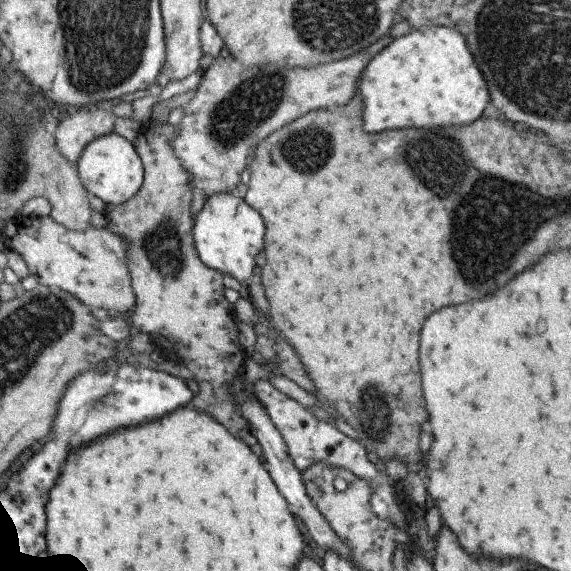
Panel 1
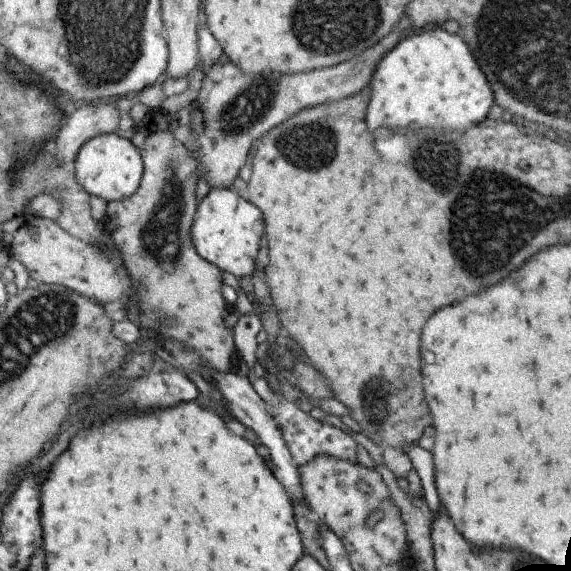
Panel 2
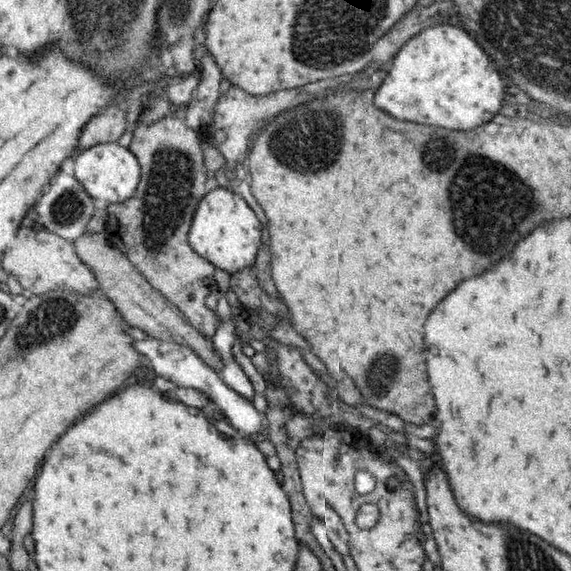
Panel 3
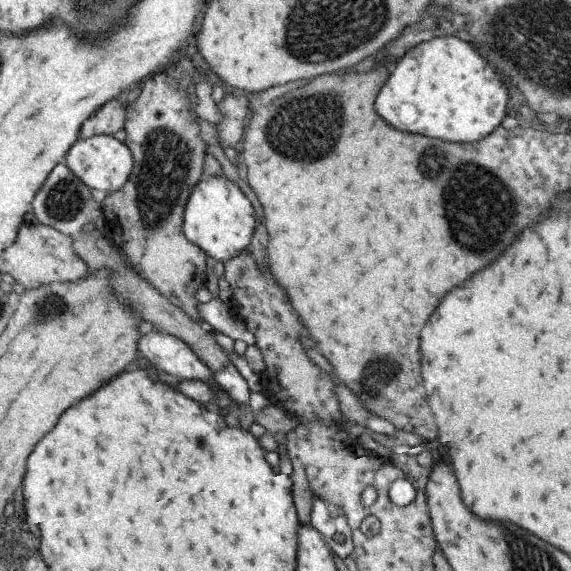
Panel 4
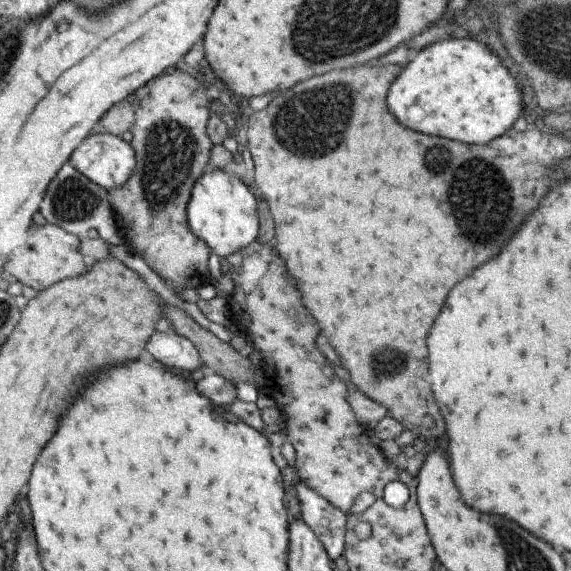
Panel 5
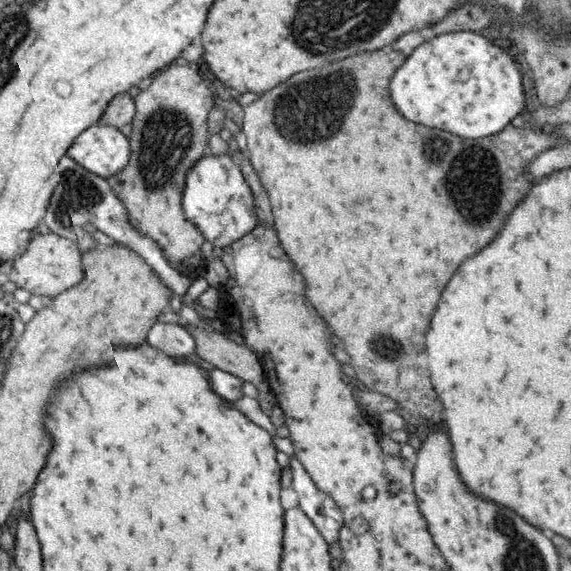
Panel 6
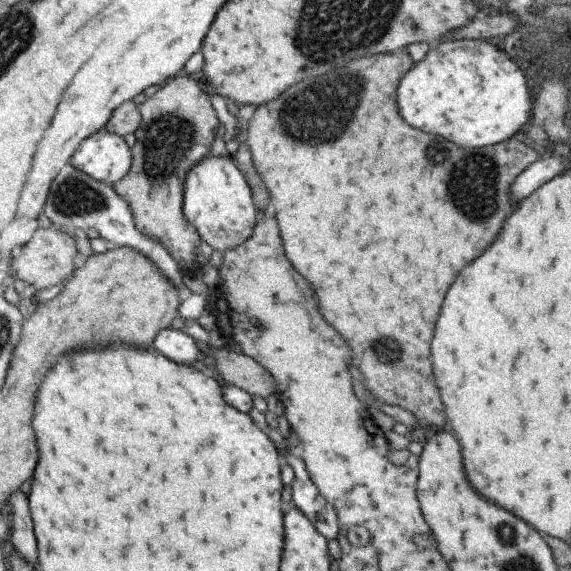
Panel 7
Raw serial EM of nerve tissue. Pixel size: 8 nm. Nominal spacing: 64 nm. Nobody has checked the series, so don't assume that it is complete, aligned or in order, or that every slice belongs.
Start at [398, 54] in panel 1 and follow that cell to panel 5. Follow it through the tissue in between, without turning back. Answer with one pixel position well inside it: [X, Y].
[459, 89]

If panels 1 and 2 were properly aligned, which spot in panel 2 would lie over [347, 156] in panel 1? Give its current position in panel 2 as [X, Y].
[347, 156]

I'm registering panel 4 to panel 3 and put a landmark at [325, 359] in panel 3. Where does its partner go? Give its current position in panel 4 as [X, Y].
[319, 351]

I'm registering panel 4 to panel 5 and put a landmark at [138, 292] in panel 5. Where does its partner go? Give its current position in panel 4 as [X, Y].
[132, 293]

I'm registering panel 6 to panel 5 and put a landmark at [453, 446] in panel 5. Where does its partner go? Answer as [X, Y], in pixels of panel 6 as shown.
[451, 438]

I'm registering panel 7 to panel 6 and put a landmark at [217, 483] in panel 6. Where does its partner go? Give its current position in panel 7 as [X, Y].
[219, 491]

